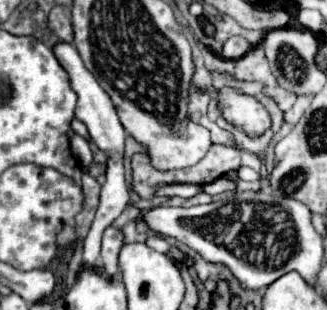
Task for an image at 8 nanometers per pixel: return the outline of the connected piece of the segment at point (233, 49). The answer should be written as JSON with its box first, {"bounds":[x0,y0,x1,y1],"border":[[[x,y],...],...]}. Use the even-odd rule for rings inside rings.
{"bounds":[222,36,250,60],"border":[[[232,36],[224,42],[222,46],[222,56],[224,58],[230,58],[230,60],[236,60],[240,56],[244,56],[246,52],[250,50],[250,44],[242,38],[242,36]]]}

